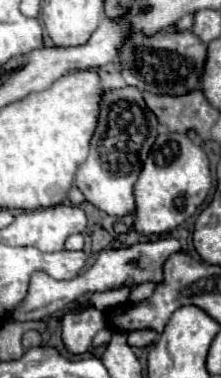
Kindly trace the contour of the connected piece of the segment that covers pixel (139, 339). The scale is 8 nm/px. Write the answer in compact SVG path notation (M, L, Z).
M142 329L142 331L132 331L128 335L128 345L132 347L146 347L146 345L152 345L156 341L156 335L152 329Z

